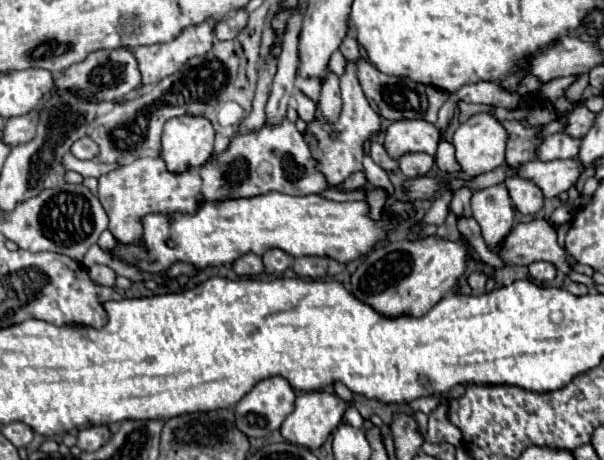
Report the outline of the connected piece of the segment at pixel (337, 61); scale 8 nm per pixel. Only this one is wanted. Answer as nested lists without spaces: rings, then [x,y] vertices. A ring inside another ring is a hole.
[[[336,51],[334,55],[332,55],[332,59],[330,59],[330,65],[328,65],[328,69],[332,71],[332,73],[336,73],[336,75],[344,75],[344,67],[346,67],[346,57],[340,53],[340,51]]]

